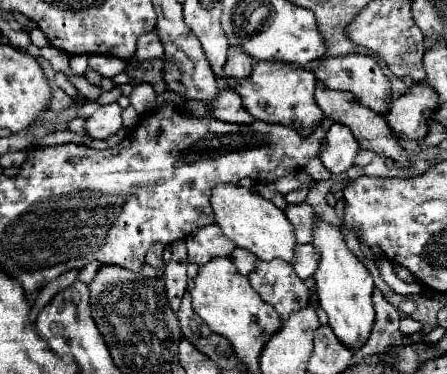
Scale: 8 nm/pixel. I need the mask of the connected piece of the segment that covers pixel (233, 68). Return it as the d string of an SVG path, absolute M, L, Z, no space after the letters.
M230 47L228 59L224 65L224 73L226 73L226 77L230 77L234 81L246 81L246 79L250 79L250 73L252 73L252 59L246 53L242 53L240 49Z

